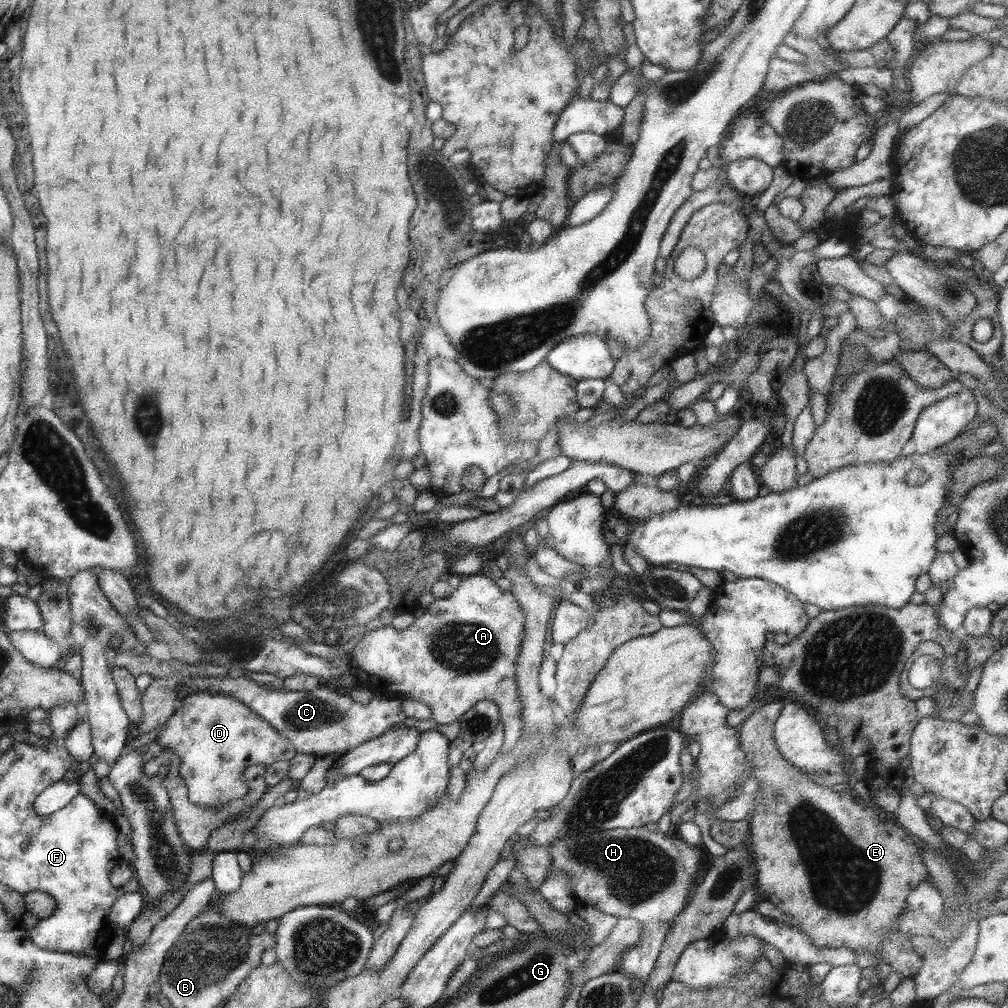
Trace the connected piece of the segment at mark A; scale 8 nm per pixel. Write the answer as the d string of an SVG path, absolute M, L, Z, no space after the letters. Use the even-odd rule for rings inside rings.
M478 573L465 575L460 577L460 581L457 587L444 598L433 599L429 603L426 614L415 618L413 623L405 629L399 630L392 627L390 624L372 631L364 633L363 638L355 644L354 649L350 650L351 658L348 662L348 666L355 678L358 678L358 684L361 689L367 689L375 696L397 696L404 699L413 700L415 702L421 702L421 704L427 706L431 711L431 720L437 723L437 726L448 725L453 721L460 719L460 717L473 705L481 700L489 700L493 702L498 708L498 714L503 729L502 745L500 746L500 752L507 752L511 750L520 738L521 734L521 703L519 703L519 696L517 696L517 687L515 687L515 662L517 662L517 656L519 656L519 648L521 648L521 640L523 640L524 629L524 614L521 607L517 604L517 601L513 598L510 591L501 591L494 583L494 579L486 577L486 574Z

